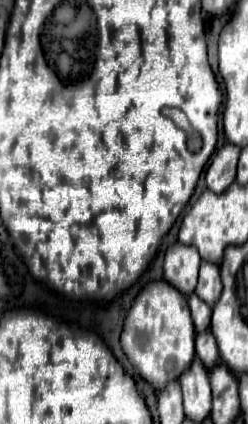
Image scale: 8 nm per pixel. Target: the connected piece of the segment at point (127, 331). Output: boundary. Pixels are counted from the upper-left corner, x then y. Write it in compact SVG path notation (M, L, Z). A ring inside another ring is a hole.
M165 280L147 284L125 318L121 348L141 378L155 390L161 390L169 382L177 380L195 358L195 328L187 298Z

